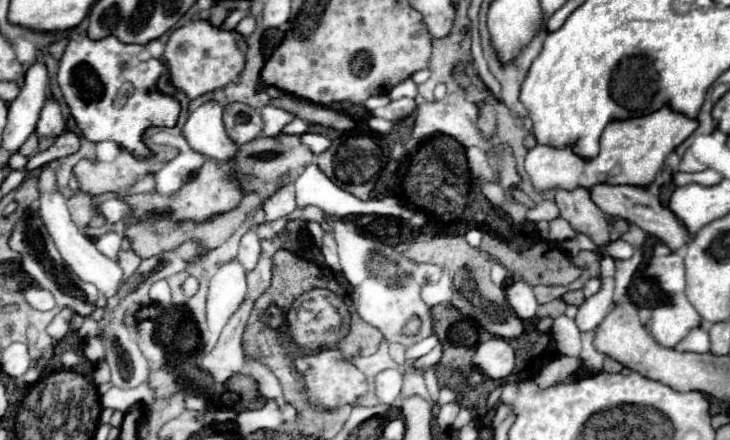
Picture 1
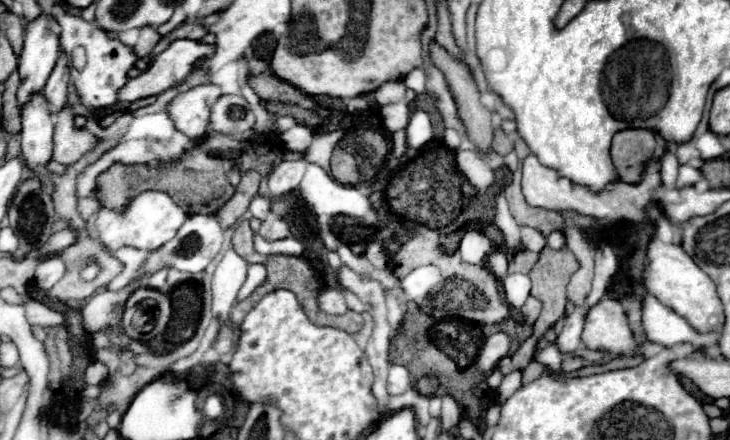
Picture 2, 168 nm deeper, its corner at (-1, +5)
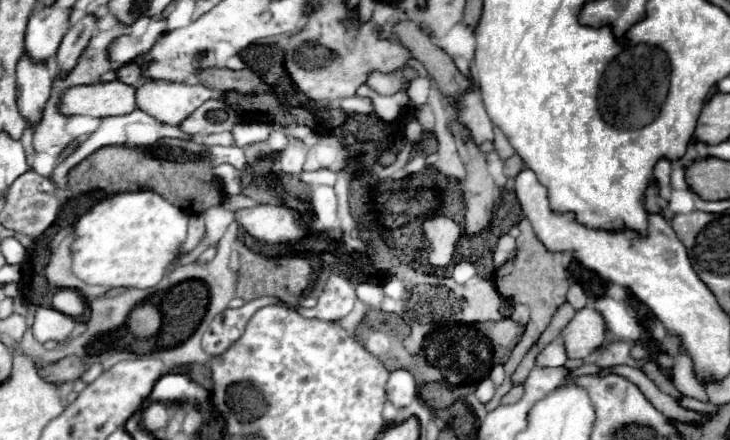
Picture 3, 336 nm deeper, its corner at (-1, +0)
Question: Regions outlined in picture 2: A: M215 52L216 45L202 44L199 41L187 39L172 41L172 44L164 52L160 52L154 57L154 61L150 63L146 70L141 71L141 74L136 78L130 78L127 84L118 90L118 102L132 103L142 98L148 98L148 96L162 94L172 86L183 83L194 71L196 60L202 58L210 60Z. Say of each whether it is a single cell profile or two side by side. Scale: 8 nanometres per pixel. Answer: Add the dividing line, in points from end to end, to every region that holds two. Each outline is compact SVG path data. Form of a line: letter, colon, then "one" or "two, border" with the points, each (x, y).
A: one

